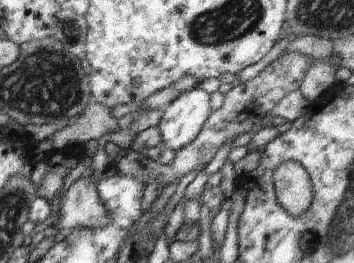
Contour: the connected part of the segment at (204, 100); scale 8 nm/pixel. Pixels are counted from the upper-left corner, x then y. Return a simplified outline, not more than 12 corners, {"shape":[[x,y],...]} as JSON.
{"shape":[[196,86],[163,109],[161,141],[172,151],[192,143],[210,114]]}

